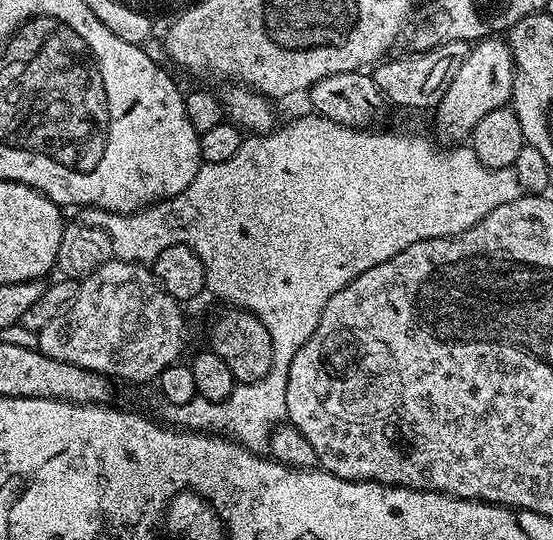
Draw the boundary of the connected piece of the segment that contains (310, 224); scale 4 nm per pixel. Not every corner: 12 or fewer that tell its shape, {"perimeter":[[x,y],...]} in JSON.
{"perimeter":[[308,113],[172,199],[81,207],[114,258],[185,245],[269,373],[151,403],[263,453],[329,297],[521,194],[470,146]]}

